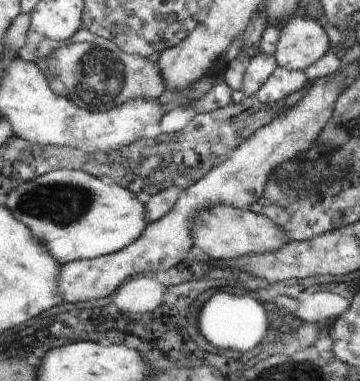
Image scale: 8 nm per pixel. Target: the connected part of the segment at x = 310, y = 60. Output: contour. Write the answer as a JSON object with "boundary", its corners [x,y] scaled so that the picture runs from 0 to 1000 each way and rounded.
{"boundary":[[[856,42],[808,45],[789,68],[778,68],[781,87],[761,136],[772,173],[808,186],[847,186],[881,157],[889,157],[917,126],[911,84],[881,52]]]}

